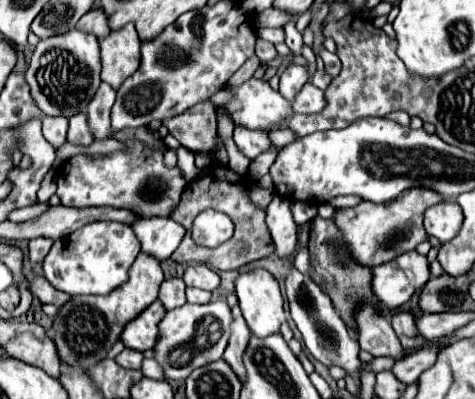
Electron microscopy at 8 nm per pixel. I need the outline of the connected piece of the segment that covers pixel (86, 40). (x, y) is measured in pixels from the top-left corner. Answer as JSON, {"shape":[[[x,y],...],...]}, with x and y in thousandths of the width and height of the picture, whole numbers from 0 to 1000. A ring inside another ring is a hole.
{"shape":[[[152,73],[143,83],[80,103],[63,148],[63,168],[55,178],[55,203],[63,213],[67,248],[97,288],[152,293],[181,278],[189,248],[202,238],[211,218],[211,173],[215,163],[202,93]]]}

